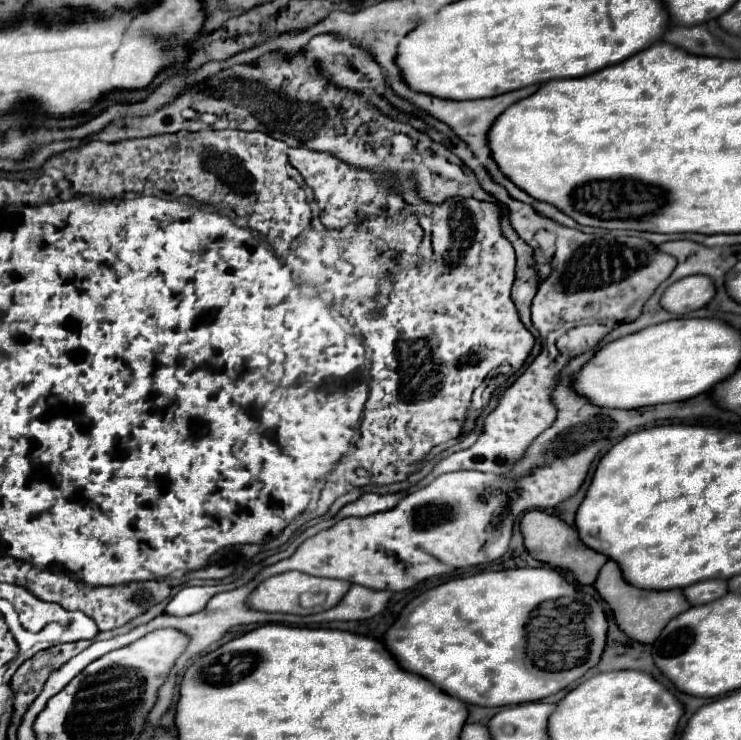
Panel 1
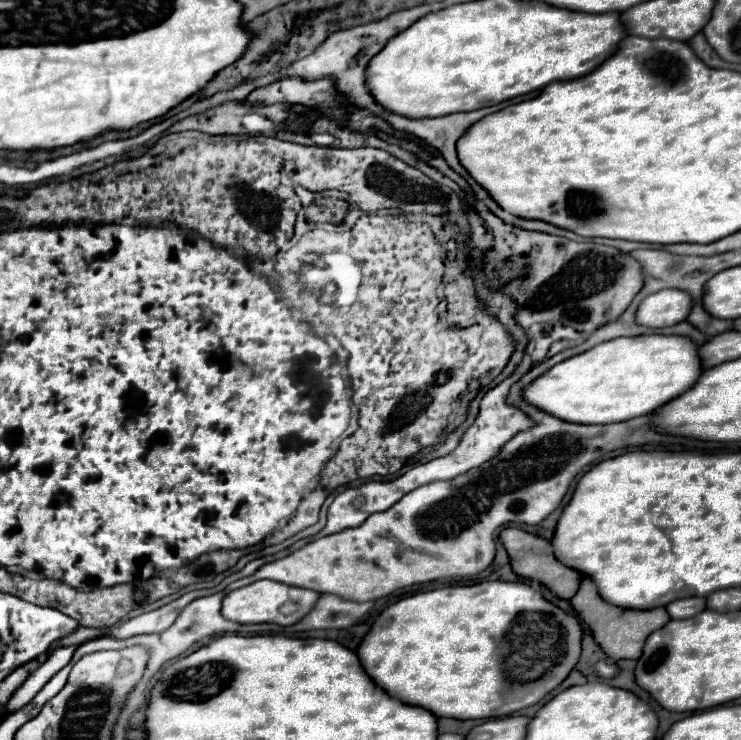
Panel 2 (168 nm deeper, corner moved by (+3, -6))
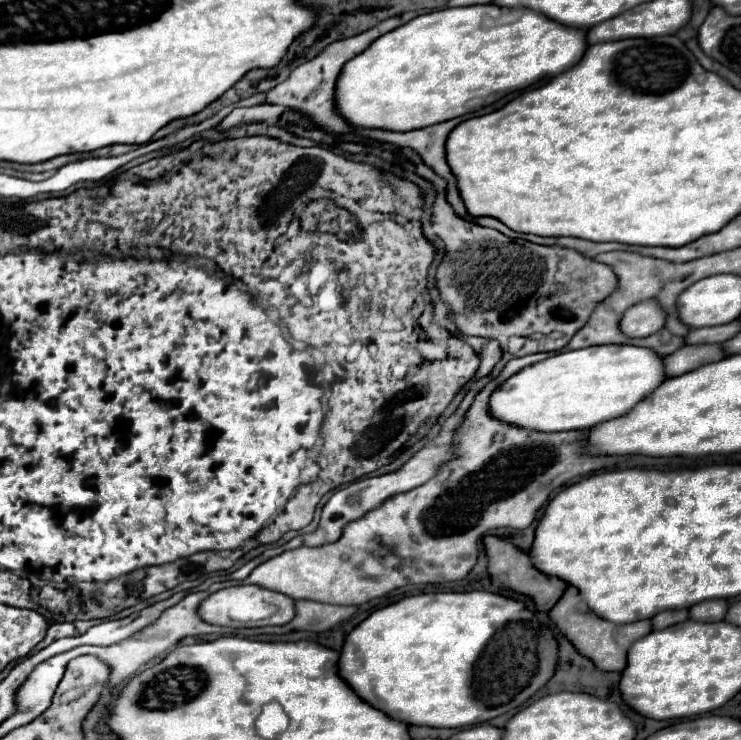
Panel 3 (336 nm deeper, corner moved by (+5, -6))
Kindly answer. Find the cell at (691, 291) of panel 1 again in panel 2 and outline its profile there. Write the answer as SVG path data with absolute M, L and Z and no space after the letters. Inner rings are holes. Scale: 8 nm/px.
M670 288L644 298L636 312L636 320L638 324L650 328L666 328L686 320L690 310L692 310L690 294L684 290Z

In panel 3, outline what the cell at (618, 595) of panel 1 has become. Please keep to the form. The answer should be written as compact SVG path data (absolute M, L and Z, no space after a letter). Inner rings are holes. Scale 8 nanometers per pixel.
M574 586L566 588L566 592L558 600L558 604L550 610L550 618L560 628L560 632L572 642L576 652L590 658L596 664L596 668L600 668L604 672L620 672L620 670L624 670L626 654L628 654L630 644L636 642L638 638L646 636L652 630L650 620L632 622L632 624L612 624L612 622L604 622L604 620L596 618L592 612L586 610L586 606L584 606L584 602L580 598L580 592Z

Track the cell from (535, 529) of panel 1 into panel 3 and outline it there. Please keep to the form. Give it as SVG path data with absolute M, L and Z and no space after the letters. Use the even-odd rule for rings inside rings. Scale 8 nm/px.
M484 536L482 544L484 544L484 550L486 550L486 558L488 558L488 574L490 574L490 580L492 580L494 586L506 588L506 590L512 590L512 592L518 592L518 594L524 594L524 596L532 598L540 612L548 612L560 600L560 596L564 594L566 582L562 582L560 578L546 576L546 574L538 572L530 564L528 554L524 554L522 550L518 550L510 542L500 540L496 536Z

